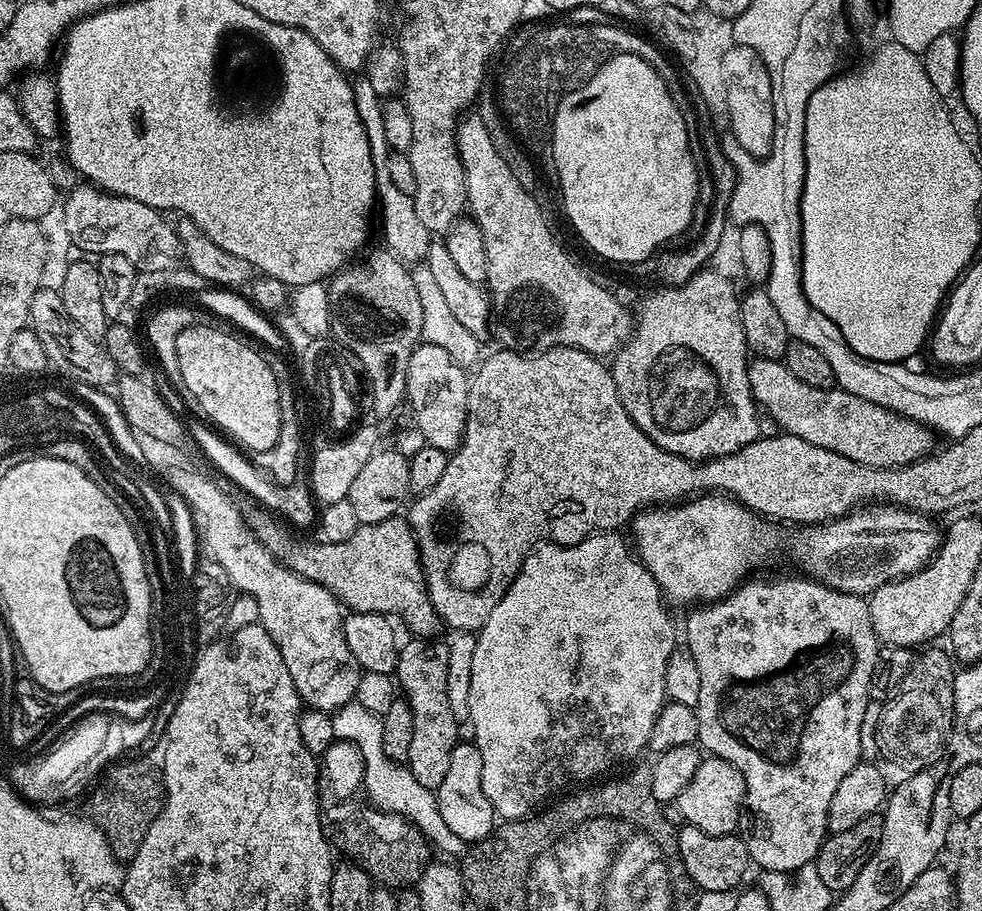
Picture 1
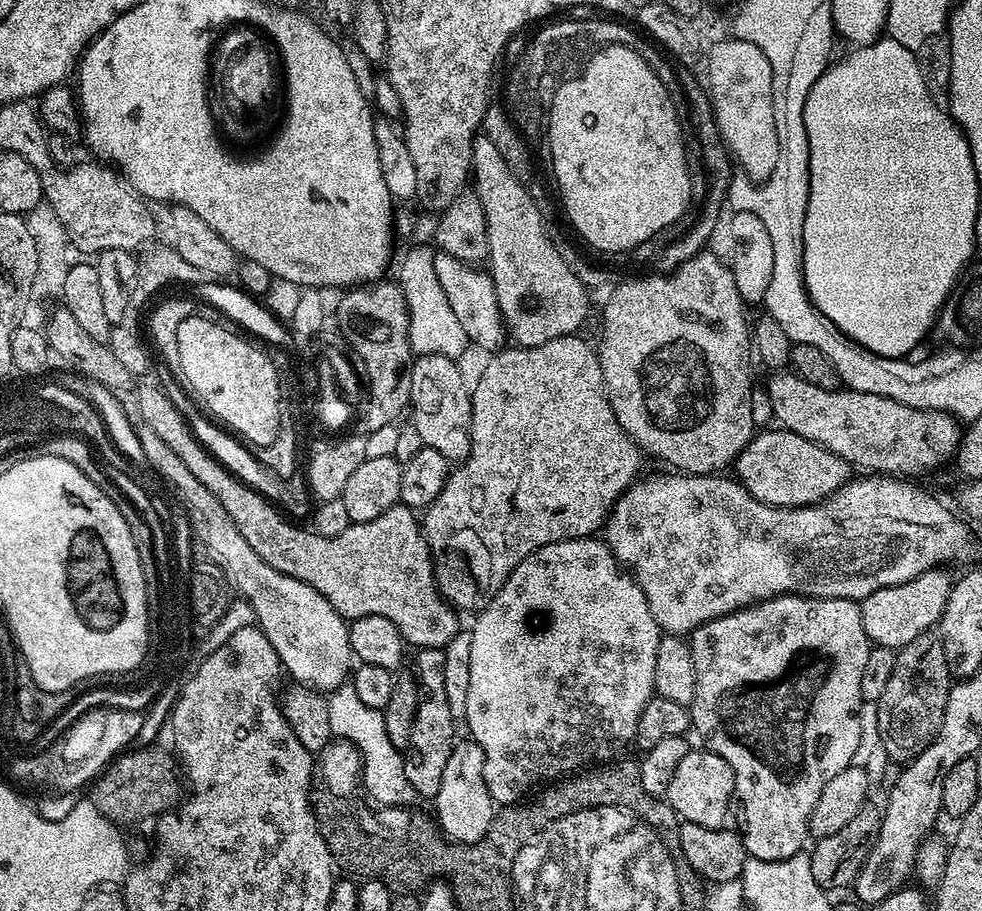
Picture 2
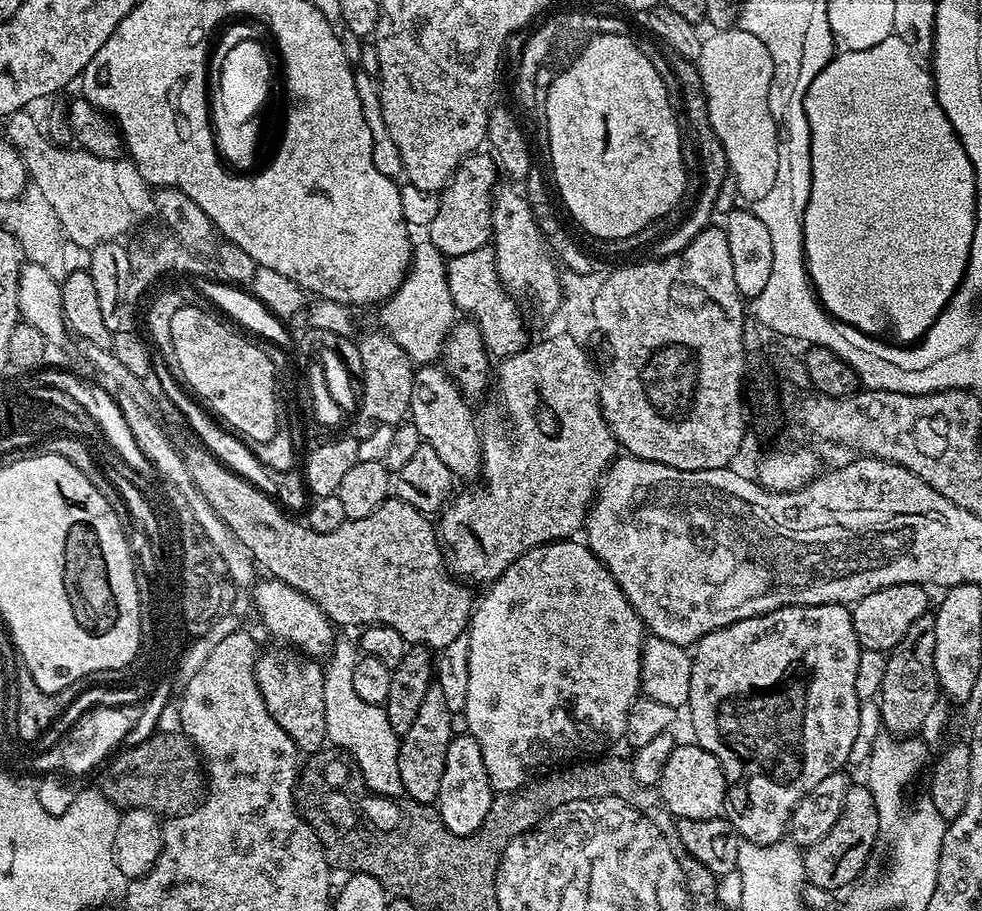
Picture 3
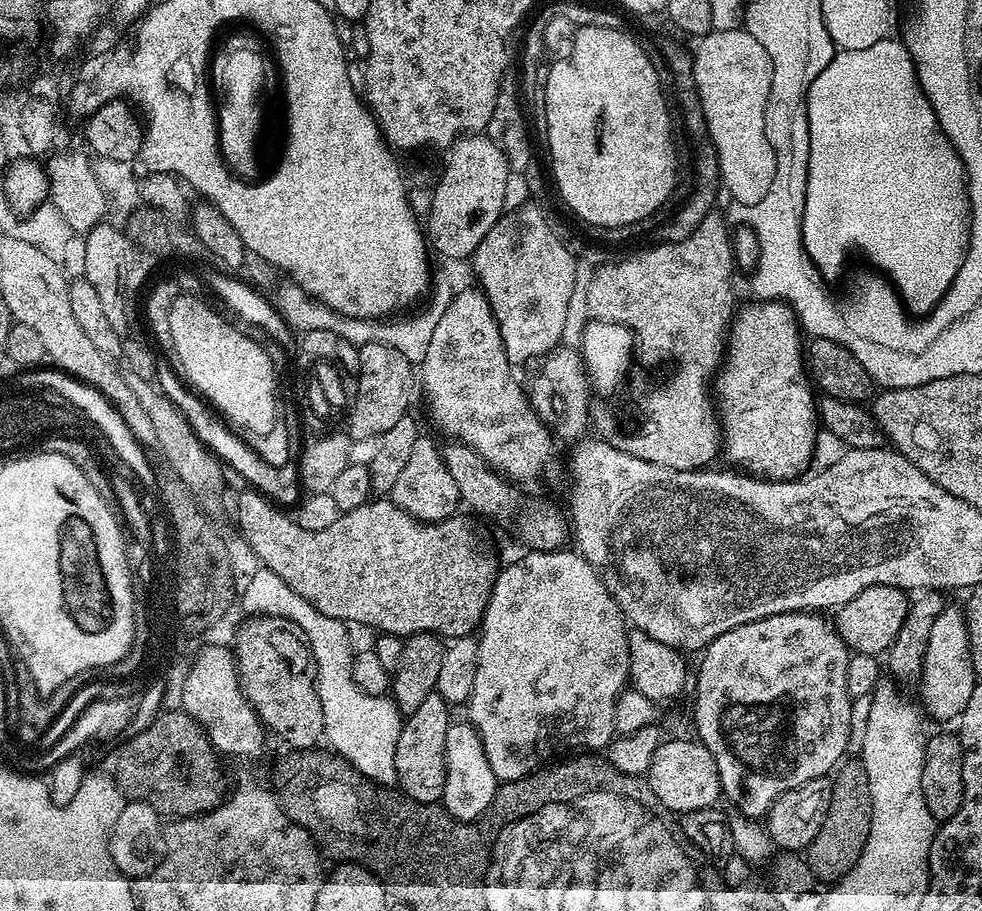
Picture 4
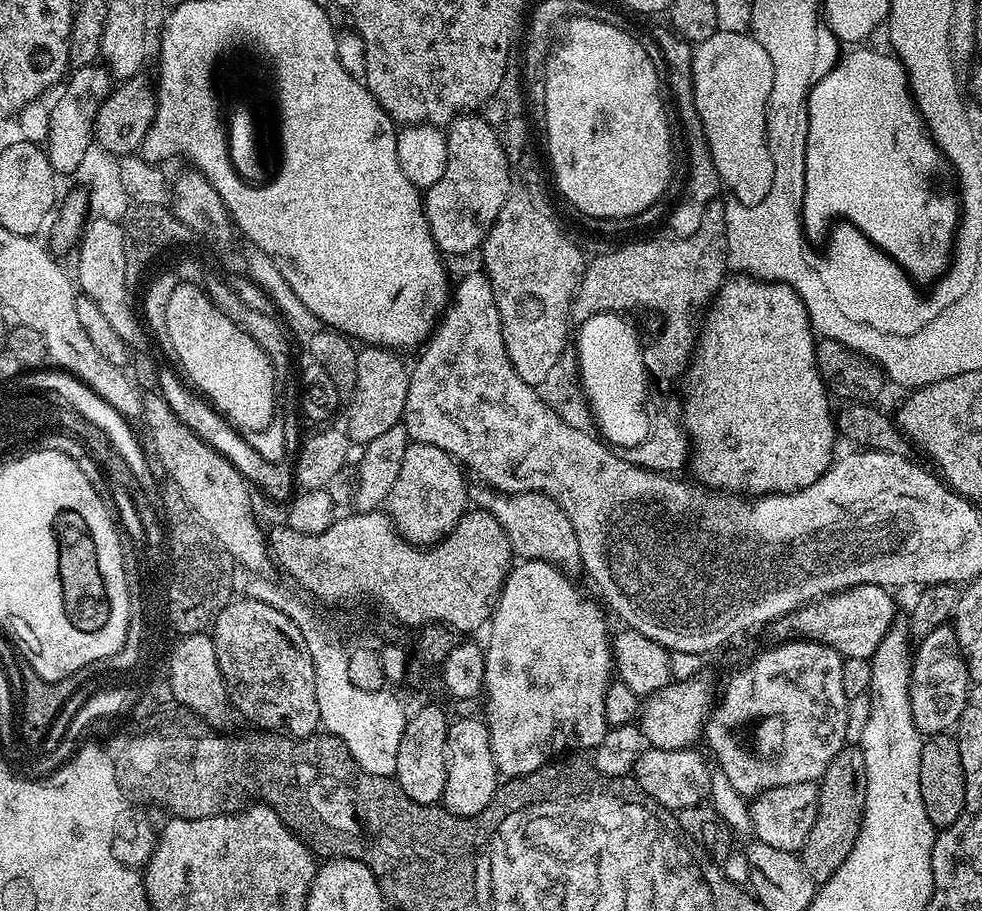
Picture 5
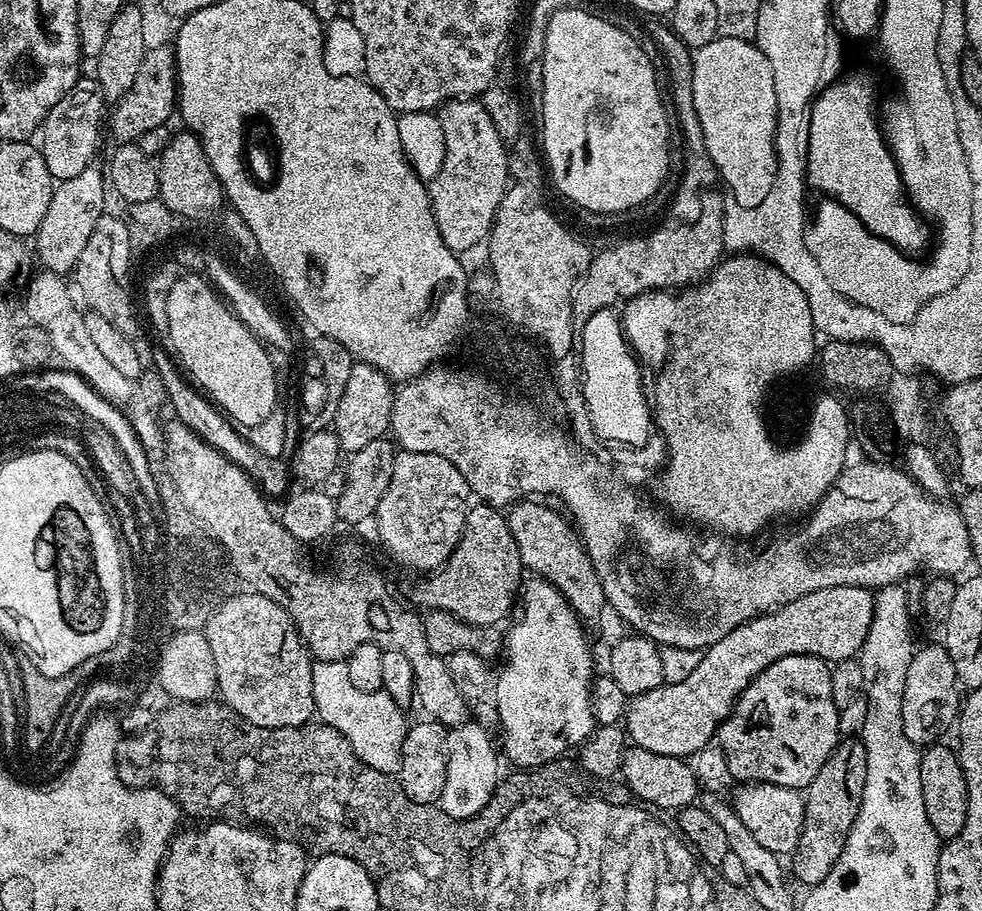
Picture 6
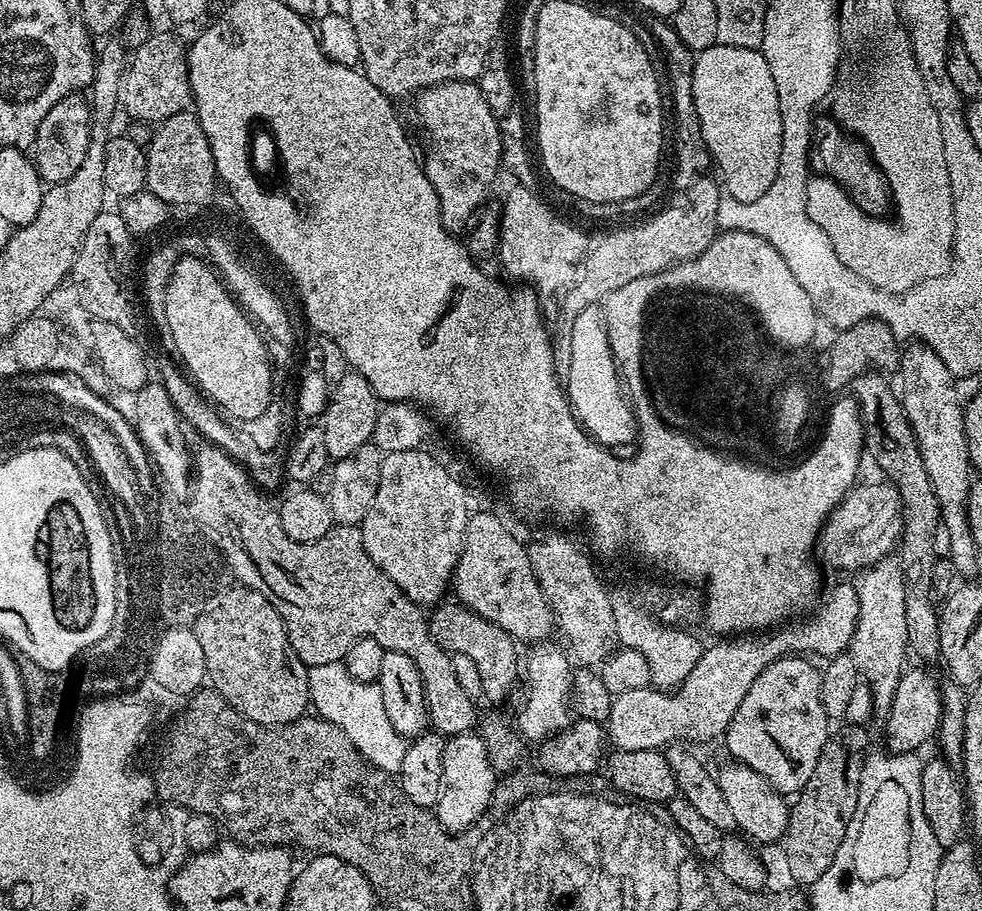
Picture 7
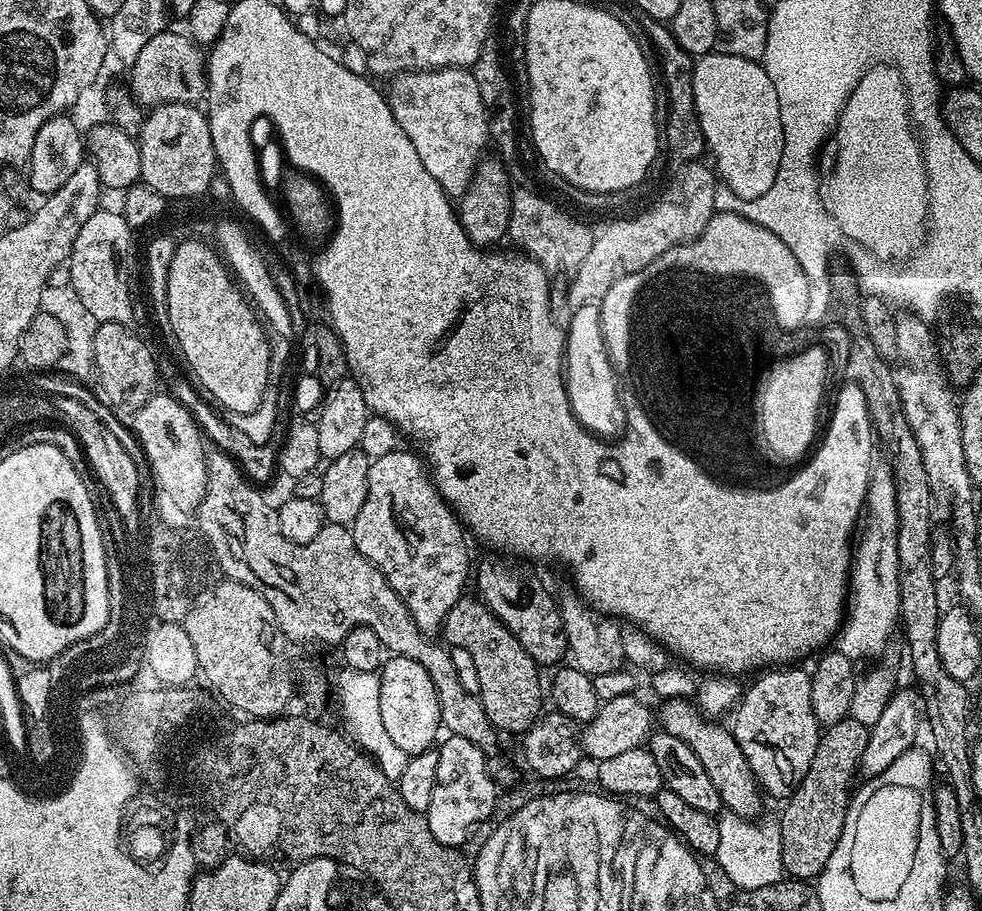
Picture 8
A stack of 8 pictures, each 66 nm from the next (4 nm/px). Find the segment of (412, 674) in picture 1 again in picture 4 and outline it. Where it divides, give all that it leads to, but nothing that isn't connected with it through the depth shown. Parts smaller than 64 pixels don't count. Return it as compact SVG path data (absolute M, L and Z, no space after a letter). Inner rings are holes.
M435 690L429 691L426 702L418 710L407 713L400 726L398 750L394 750L396 784L399 791L418 804L440 804L446 786L446 730L450 723L450 706Z

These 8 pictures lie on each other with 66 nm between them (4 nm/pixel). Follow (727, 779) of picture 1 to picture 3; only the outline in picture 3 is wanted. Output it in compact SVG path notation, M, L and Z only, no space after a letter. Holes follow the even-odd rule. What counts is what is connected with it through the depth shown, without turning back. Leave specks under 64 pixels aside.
M695 742L677 743L670 758L666 758L666 766L662 766L658 791L661 802L673 812L673 817L707 820L717 819L723 813L720 811L725 811L728 795L726 778L718 758Z

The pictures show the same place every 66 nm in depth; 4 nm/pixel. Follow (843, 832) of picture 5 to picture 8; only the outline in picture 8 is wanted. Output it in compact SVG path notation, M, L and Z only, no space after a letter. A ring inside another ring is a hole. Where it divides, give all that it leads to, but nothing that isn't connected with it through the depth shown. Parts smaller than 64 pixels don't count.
M850 715L821 731L818 750L814 750L814 758L810 761L810 770L806 770L806 778L802 778L800 785L787 797L785 804L788 805L780 816L780 853L784 871L791 879L815 881L826 862L830 862L830 854L834 854L834 846L838 846L838 838L846 822L850 793L854 788L852 779L856 772L858 776L869 731L868 726Z

